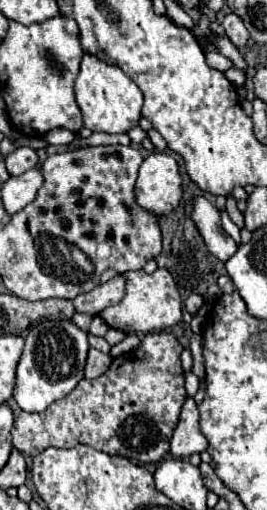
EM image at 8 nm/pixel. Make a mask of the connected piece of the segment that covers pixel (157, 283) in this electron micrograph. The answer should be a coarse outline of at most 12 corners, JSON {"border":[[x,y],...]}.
{"border":[[169,270],[125,272],[125,298],[99,312],[125,334],[181,322]]}

